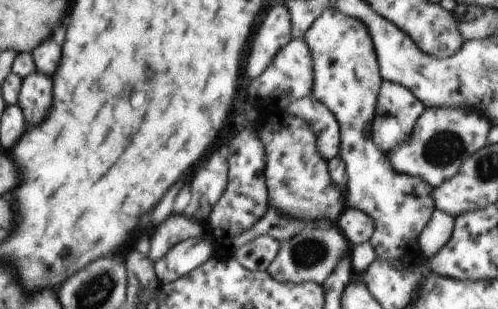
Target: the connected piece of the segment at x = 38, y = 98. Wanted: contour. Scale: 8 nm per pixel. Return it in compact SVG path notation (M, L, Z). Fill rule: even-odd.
M36 70L22 79L17 105L22 108L28 126L36 126L44 120L50 102L52 102L50 76Z

